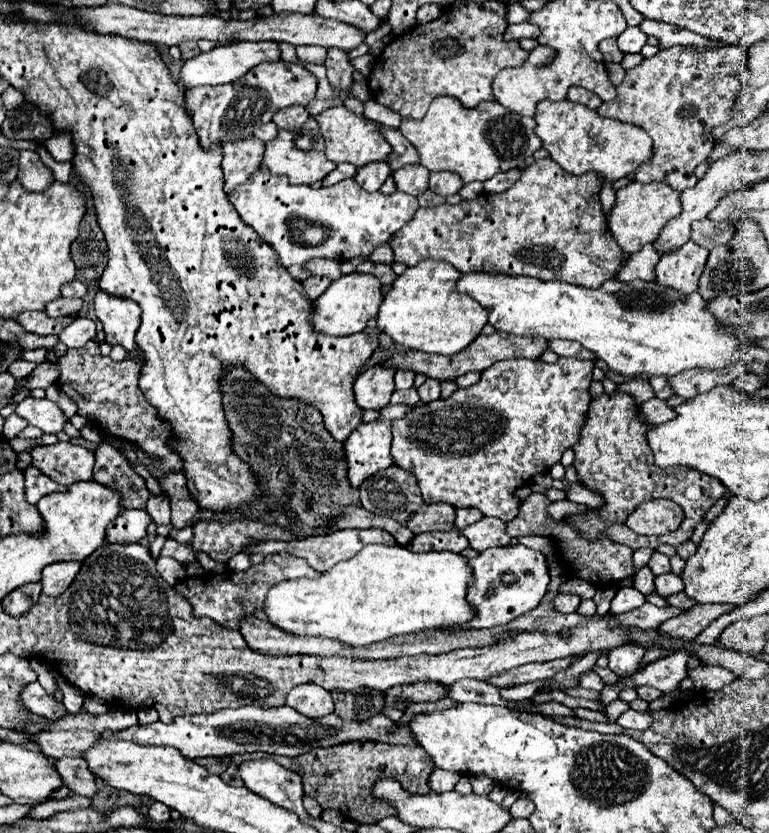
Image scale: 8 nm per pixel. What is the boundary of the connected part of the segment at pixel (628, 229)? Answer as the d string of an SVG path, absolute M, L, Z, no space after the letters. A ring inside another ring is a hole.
M631 182L625 188L617 190L617 202L611 210L611 216L607 218L607 224L613 238L623 248L623 252L633 254L641 250L645 244L651 244L659 236L663 226L681 212L679 196L681 194L665 182L649 182L649 184Z

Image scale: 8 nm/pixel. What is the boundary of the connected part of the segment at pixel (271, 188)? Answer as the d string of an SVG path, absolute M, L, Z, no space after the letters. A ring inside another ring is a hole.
M261 166L247 182L227 196L239 218L275 248L279 262L285 268L293 264L305 264L313 258L343 262L355 256L369 256L369 252L373 252L377 246L389 242L389 238L399 232L399 228L403 228L403 224L407 224L419 208L417 198L407 196L405 192L395 192L389 196L381 192L367 192L353 178L315 190L311 186L289 184L285 176L273 176L265 166ZM295 218L319 222L327 228L327 238L317 246L309 246L295 238Z

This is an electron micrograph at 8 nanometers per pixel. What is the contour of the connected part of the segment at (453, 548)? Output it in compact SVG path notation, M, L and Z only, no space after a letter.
M453 528L451 532L427 532L427 534L417 534L407 548L411 552L433 552L433 550L449 550L449 552L461 552L465 550L467 538L459 534L457 528Z

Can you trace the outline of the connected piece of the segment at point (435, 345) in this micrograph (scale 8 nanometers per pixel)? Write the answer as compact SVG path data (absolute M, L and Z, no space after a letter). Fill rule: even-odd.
M423 260L407 268L385 294L377 314L377 328L389 334L401 348L427 354L453 354L467 348L483 330L489 310L471 296L457 292L461 272L443 260Z

